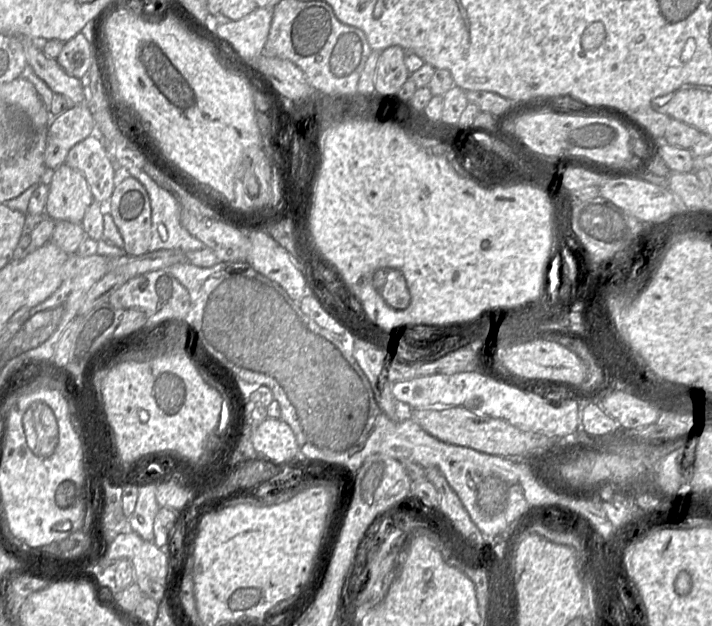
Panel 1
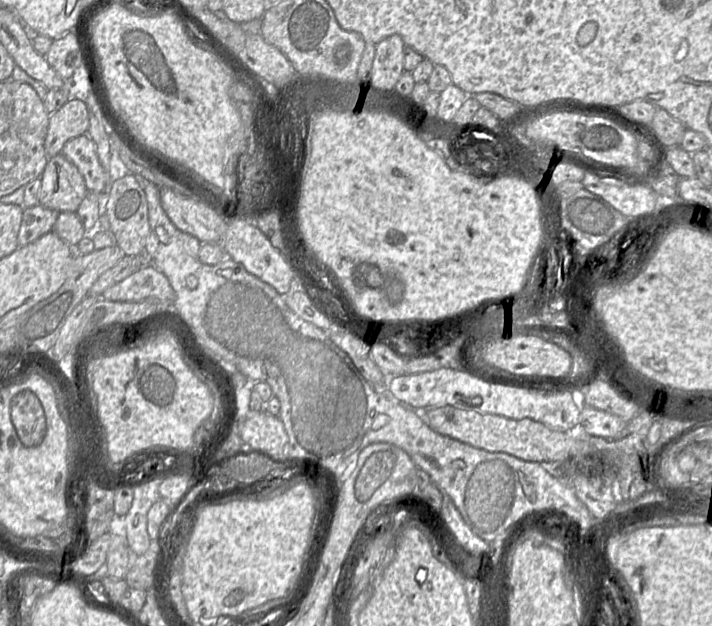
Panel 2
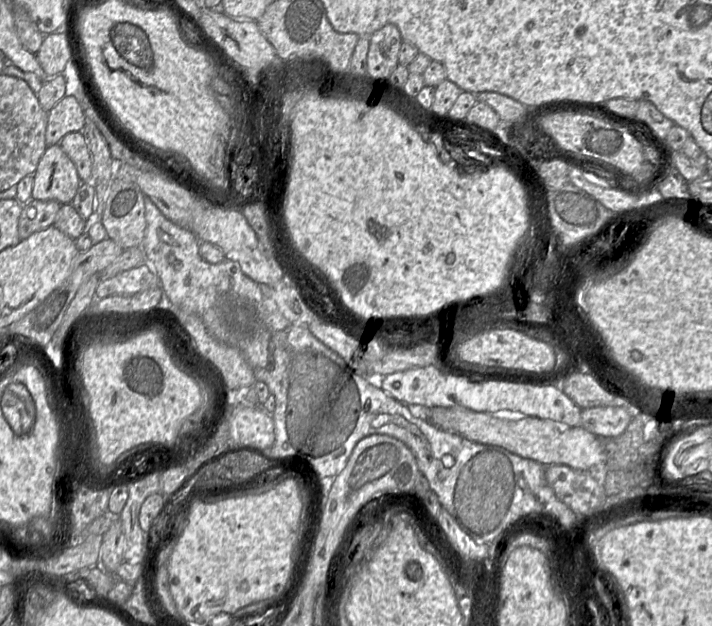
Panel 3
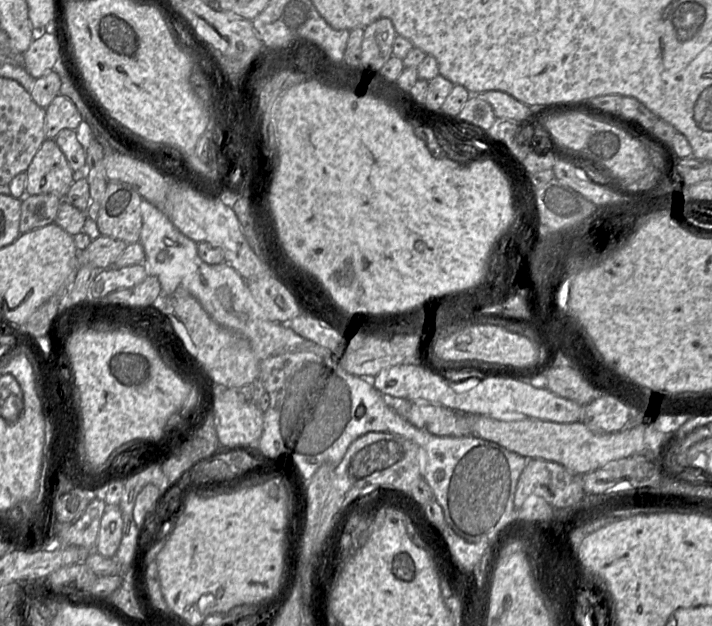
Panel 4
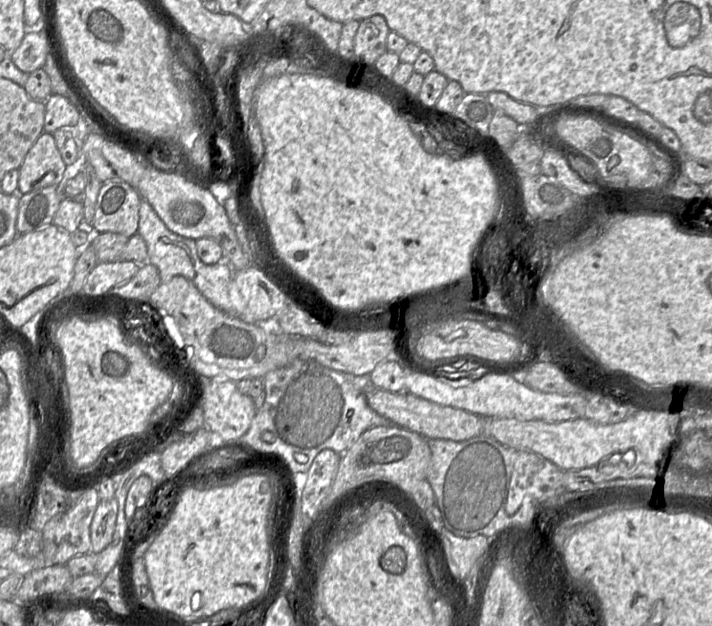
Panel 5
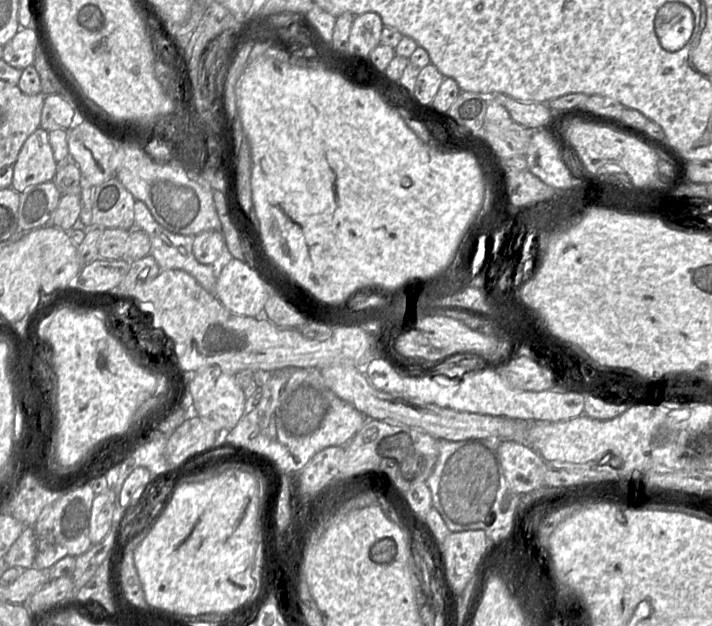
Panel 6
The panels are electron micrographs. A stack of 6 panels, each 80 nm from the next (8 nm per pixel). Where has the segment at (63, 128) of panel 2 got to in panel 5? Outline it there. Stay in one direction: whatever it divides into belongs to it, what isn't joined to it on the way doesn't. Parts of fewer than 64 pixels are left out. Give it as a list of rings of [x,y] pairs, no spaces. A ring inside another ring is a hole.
[[[50,95],[45,101],[44,131],[53,133],[59,128],[76,126],[80,114],[77,108],[64,96]]]

